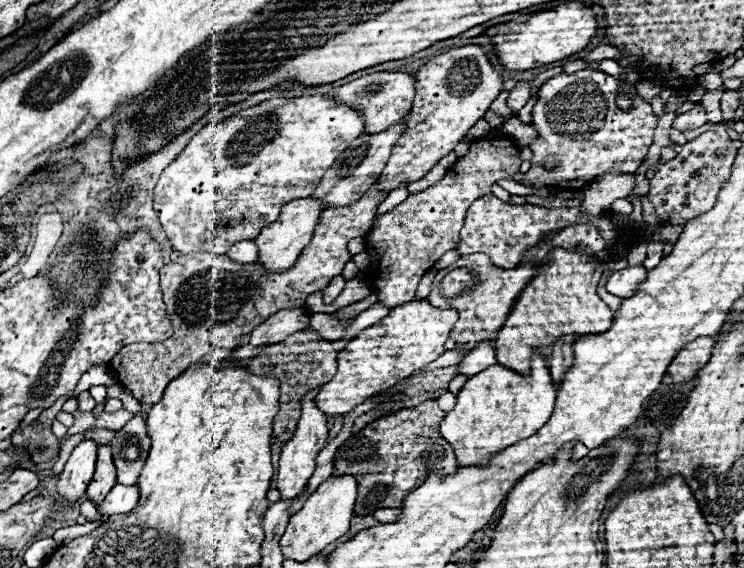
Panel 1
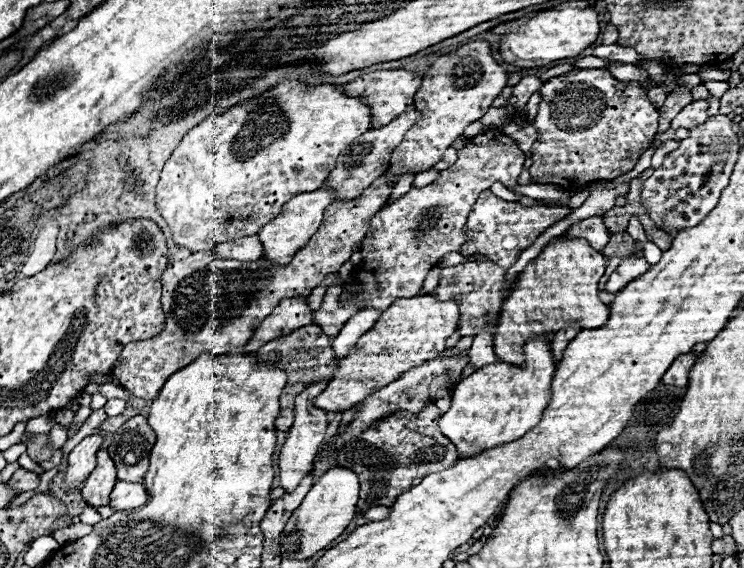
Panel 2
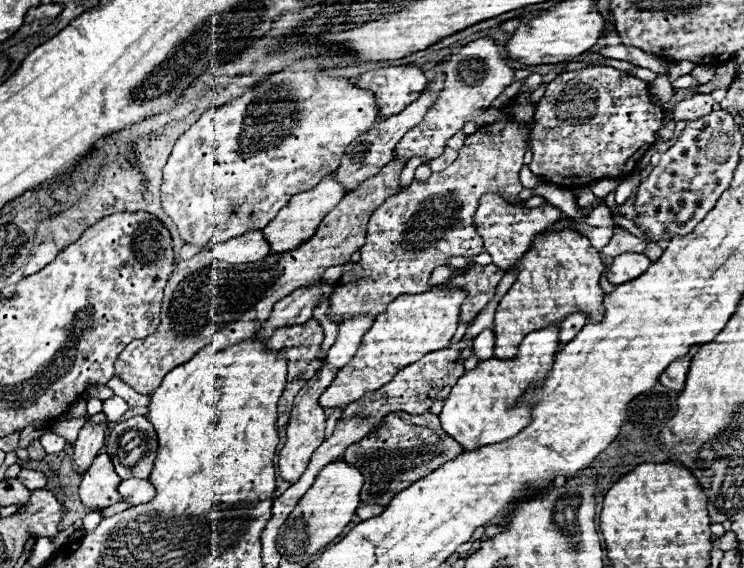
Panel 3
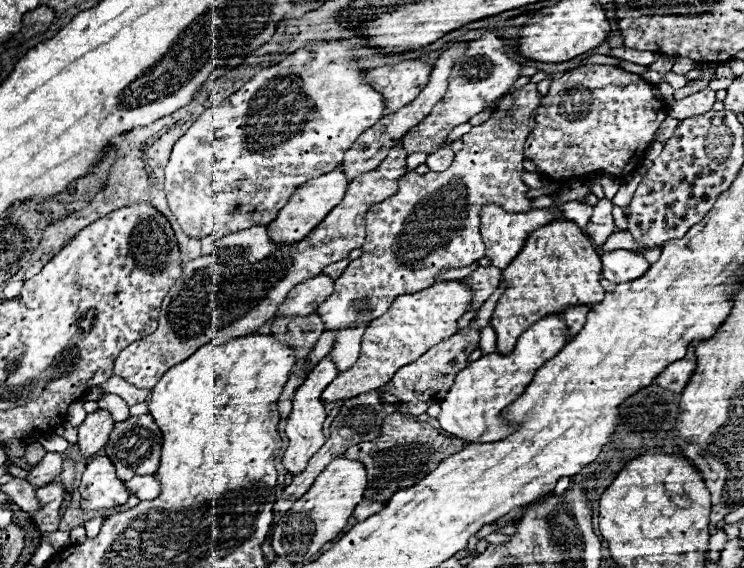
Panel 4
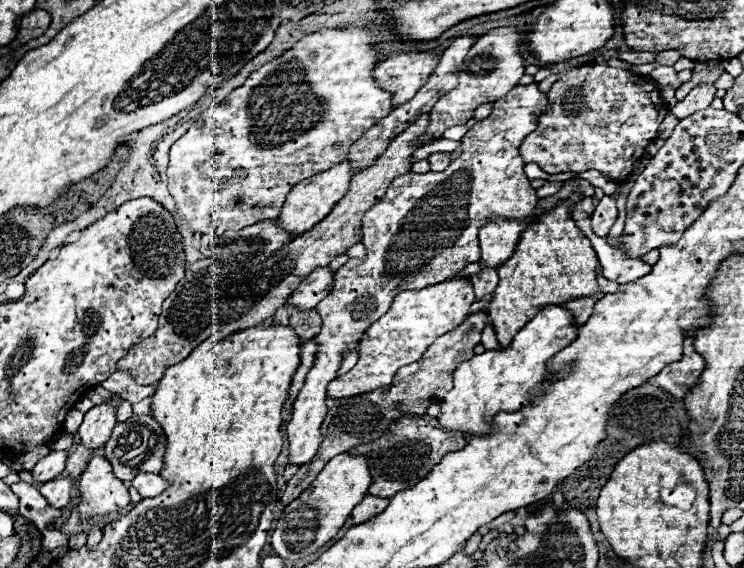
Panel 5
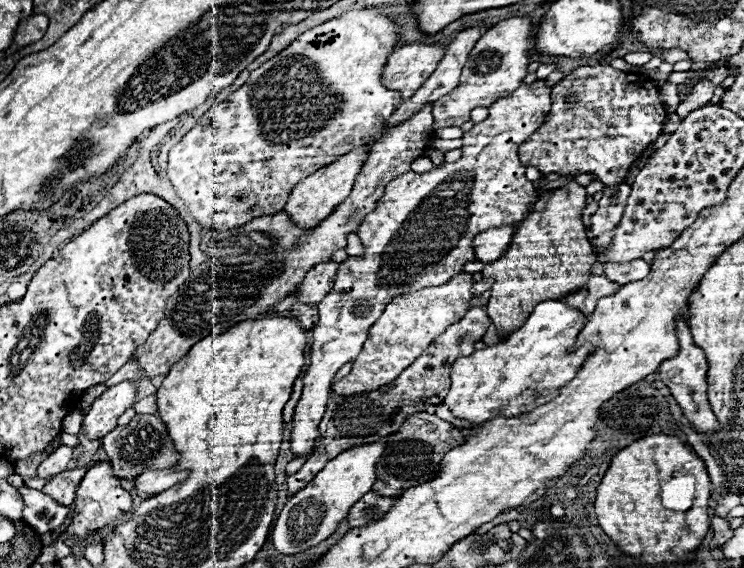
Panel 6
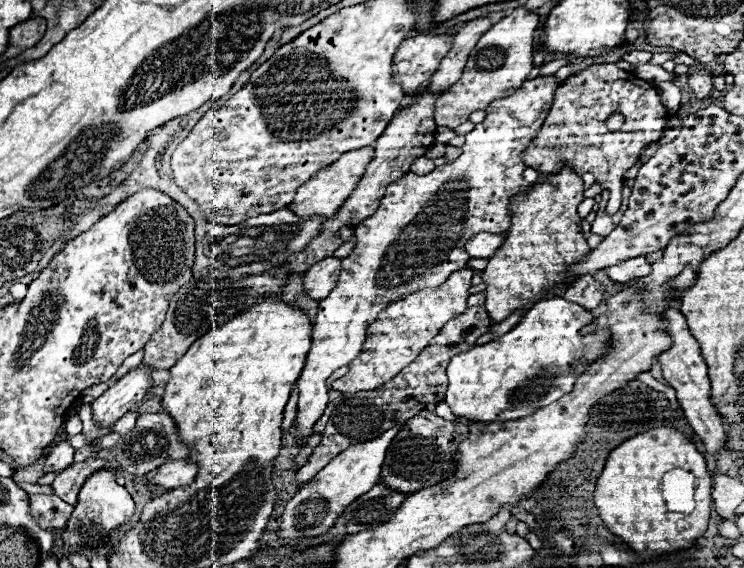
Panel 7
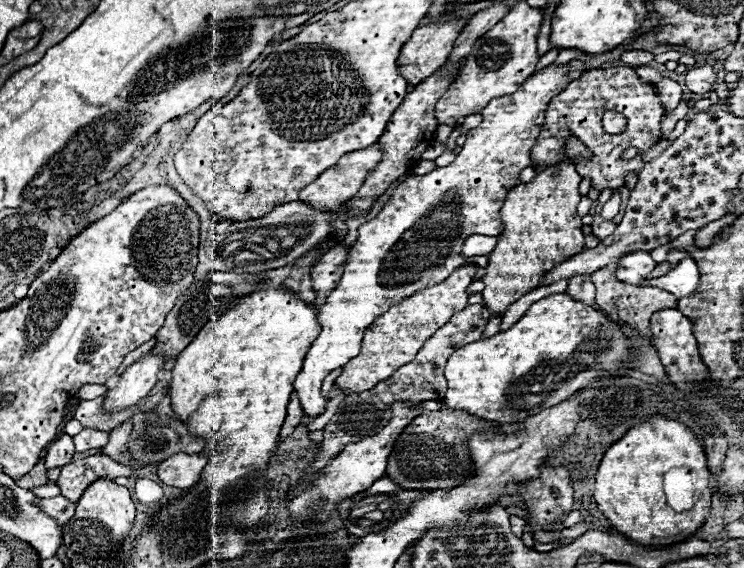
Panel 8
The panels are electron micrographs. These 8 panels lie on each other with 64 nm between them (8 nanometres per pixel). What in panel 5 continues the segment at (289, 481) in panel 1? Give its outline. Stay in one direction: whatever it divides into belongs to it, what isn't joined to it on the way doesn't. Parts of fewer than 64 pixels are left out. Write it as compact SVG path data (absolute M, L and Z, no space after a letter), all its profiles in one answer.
M538 84L516 86L498 102L494 102L494 110L486 120L476 122L468 130L468 134L460 140L462 154L456 160L452 160L444 172L428 172L428 174L410 172L404 174L402 178L396 178L388 188L386 196L382 198L382 202L378 202L364 214L362 244L366 246L366 258L348 260L336 272L332 292L316 306L318 314L322 316L322 332L316 336L318 354L316 354L314 368L308 372L306 382L298 392L298 398L292 404L292 418L286 426L286 434L290 442L288 464L302 466L318 452L322 444L320 426L328 412L324 404L326 386L338 376L342 350L348 346L358 346L366 328L382 314L386 314L394 296L404 290L422 290L426 286L446 282L454 278L464 266L478 262L480 260L478 232L490 216L496 214L504 218L522 218L522 216L530 216L536 210L538 196L524 174L524 162L520 158L518 148L524 142L524 138L530 132L534 132L534 128L538 126L538 116L546 110L546 106L548 106L548 98L544 92L538 90Z

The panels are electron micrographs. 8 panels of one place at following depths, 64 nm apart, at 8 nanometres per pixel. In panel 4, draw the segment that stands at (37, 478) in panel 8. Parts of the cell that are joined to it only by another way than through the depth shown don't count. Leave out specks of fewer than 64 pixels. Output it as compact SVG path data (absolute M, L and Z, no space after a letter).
M32 442L32 444L28 444L24 458L28 460L28 464L36 464L36 462L40 462L44 458L44 454L46 454L46 450L38 442Z

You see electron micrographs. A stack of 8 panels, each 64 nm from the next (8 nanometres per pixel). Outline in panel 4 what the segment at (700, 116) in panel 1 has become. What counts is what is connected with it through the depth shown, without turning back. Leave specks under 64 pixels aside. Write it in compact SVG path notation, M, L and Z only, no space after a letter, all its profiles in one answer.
M706 88L706 90L700 90L688 98L682 98L678 102L670 102L668 106L668 116L676 118L676 120L686 120L686 118L692 118L692 116L698 116L698 114L704 114L706 110L710 110L716 102L716 96L714 96L714 90Z

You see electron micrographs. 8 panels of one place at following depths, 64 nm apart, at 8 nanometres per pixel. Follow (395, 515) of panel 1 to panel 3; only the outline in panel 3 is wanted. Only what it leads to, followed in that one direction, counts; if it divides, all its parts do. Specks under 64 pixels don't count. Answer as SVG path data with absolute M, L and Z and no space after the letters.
M360 504L358 510L356 510L356 516L360 516L362 520L368 520L368 518L376 518L384 512L384 506L380 504Z

